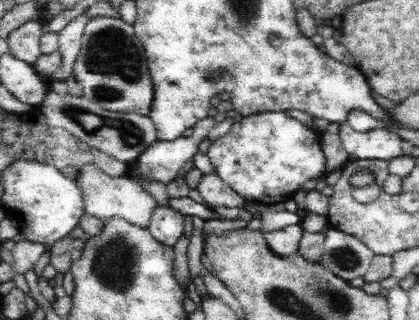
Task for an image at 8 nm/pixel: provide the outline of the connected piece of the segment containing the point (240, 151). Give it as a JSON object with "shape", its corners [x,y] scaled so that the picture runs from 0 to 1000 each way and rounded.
{"shape":[[[680,347],[609,350],[554,388],[547,413],[513,434],[492,475],[513,522],[513,544],[544,575],[582,625],[606,625],[628,641],[680,634],[714,597],[718,581],[776,538],[776,481],[766,469],[766,431],[714,375],[685,363]]]}

